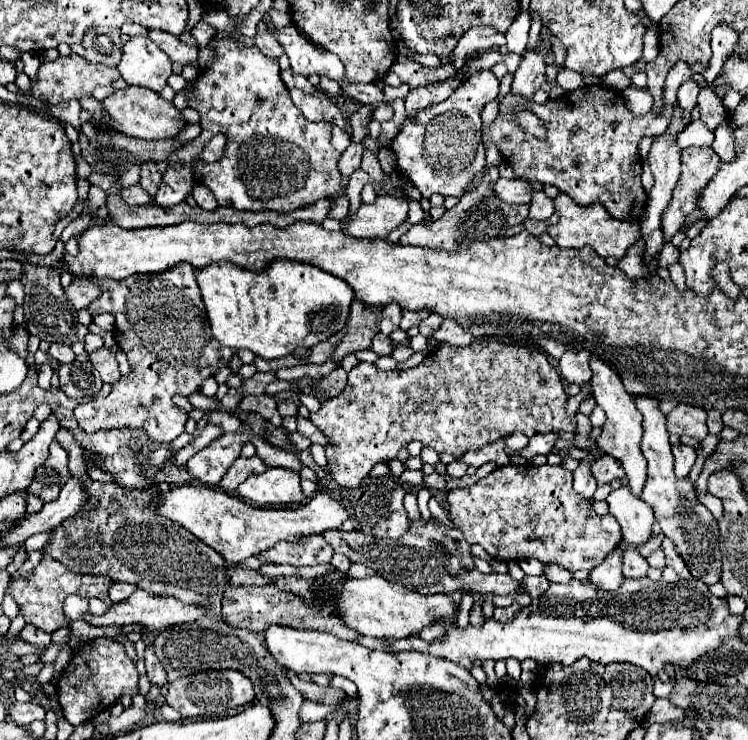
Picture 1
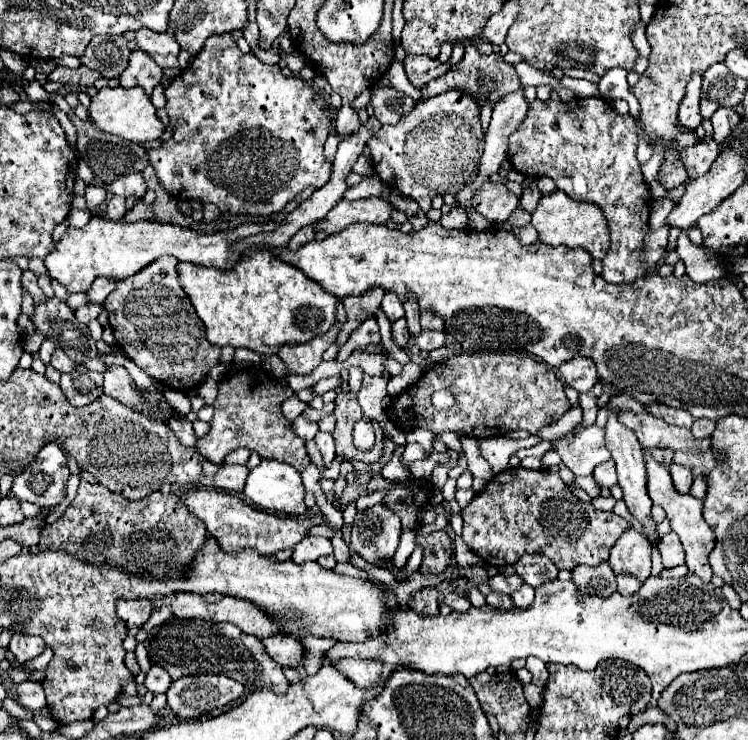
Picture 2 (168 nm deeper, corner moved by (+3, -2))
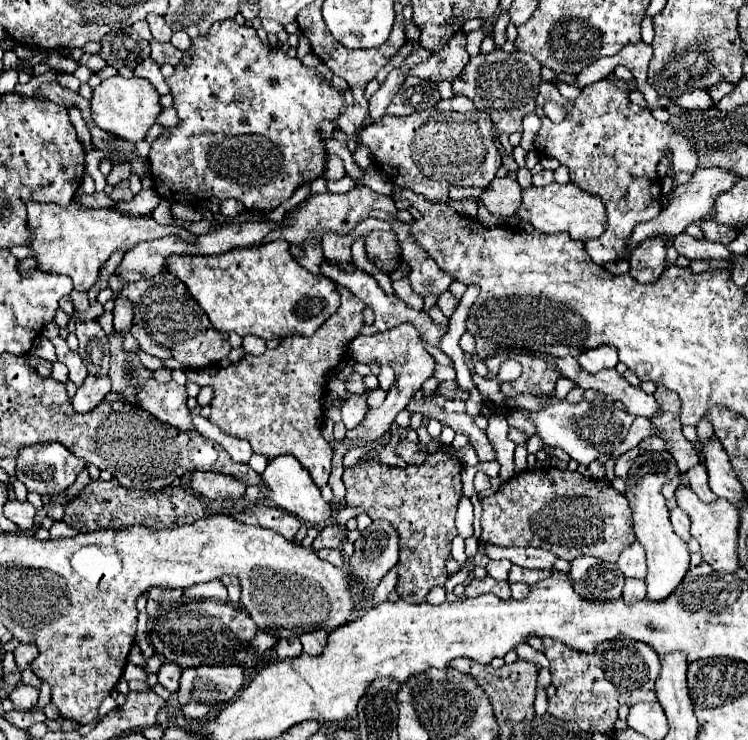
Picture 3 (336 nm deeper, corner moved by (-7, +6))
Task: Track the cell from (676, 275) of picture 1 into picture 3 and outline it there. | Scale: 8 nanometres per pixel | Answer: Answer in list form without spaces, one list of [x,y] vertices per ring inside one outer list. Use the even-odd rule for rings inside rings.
[[[686,232],[676,236],[674,248],[678,250],[680,256],[686,256],[688,260],[726,260],[732,256],[732,252],[726,246],[710,242],[706,238],[696,240]]]

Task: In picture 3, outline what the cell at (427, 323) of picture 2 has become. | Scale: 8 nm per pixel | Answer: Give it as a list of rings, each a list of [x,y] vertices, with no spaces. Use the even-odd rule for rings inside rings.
[[[448,290],[448,292],[444,292],[444,294],[438,296],[438,304],[436,304],[436,306],[442,310],[442,314],[444,314],[446,318],[450,318],[452,312],[456,310],[456,306],[458,306],[458,300],[456,300],[454,294]]]

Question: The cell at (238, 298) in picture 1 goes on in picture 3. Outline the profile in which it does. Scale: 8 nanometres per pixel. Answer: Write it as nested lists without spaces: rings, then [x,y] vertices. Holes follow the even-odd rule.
[[[286,240],[264,246],[234,248],[218,256],[168,256],[166,270],[188,288],[218,332],[260,336],[264,340],[292,334],[312,336],[338,310],[336,284],[326,276],[304,270],[290,254]]]

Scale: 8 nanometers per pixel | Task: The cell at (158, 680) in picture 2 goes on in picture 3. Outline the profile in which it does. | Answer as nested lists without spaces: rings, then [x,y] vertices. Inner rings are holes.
[[[162,664],[160,672],[158,672],[158,684],[164,686],[168,692],[178,692],[178,682],[180,682],[180,674],[182,668],[178,664]]]

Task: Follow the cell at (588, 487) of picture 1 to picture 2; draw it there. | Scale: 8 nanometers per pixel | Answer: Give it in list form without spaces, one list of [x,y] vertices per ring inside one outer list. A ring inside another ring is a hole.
[[[590,426],[574,436],[560,438],[556,450],[574,476],[592,476],[598,464],[610,460],[610,452],[604,446],[604,430],[598,426]]]

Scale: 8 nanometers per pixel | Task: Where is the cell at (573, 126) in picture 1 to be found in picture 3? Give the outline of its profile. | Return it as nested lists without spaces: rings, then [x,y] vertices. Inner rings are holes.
[[[602,78],[592,86],[582,88],[574,102],[568,102],[554,84],[542,82],[536,114],[542,120],[542,128],[536,134],[534,148],[538,156],[556,158],[568,166],[572,182],[588,194],[602,198],[606,206],[606,228],[596,240],[586,240],[586,252],[596,264],[614,262],[626,254],[626,240],[636,224],[652,220],[660,214],[660,190],[662,178],[656,172],[660,156],[668,152],[672,128],[658,122],[648,108],[640,108],[630,102],[628,90],[618,88],[610,78]],[[554,100],[568,110],[564,122],[554,124],[546,118],[542,106]]]

